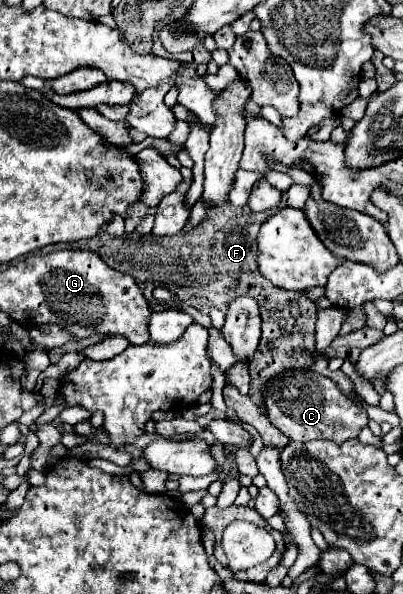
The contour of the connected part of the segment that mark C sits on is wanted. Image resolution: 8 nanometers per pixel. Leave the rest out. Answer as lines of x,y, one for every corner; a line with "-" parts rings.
311,369
285,371
279,377
271,379
263,389
263,401
269,411
269,421
289,439
301,443
313,439
333,439
339,443
357,439
369,421
365,409
353,405
335,381

